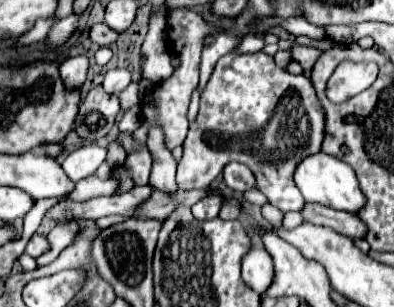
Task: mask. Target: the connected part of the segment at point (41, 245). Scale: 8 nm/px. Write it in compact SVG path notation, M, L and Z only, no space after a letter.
M34 233L32 239L28 241L28 245L26 245L24 251L26 251L28 255L32 255L32 257L38 257L38 255L42 255L46 249L48 249L48 241L46 241L46 237Z

